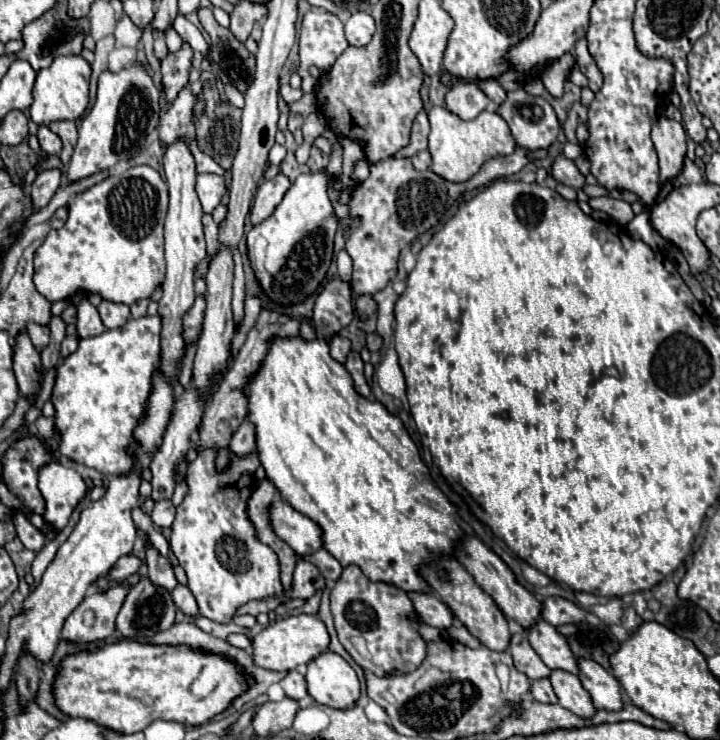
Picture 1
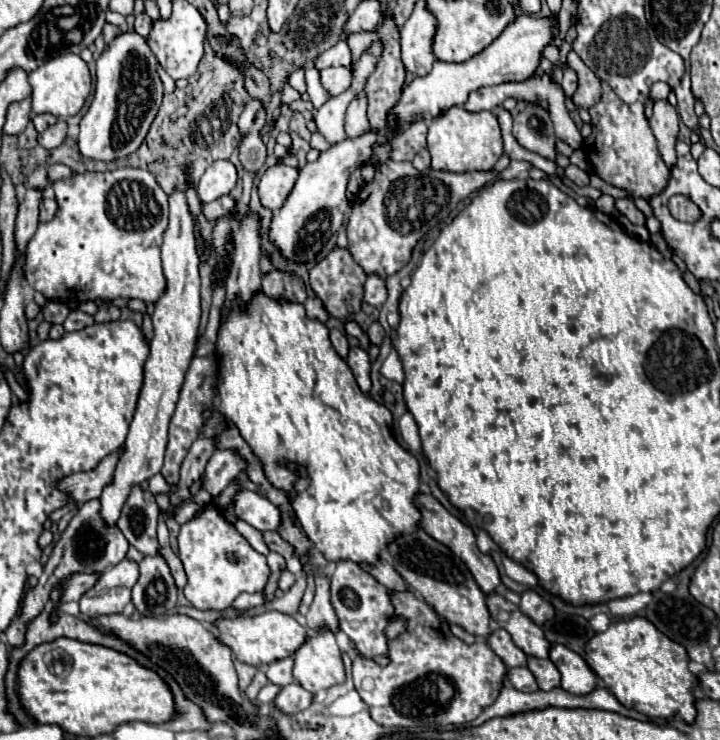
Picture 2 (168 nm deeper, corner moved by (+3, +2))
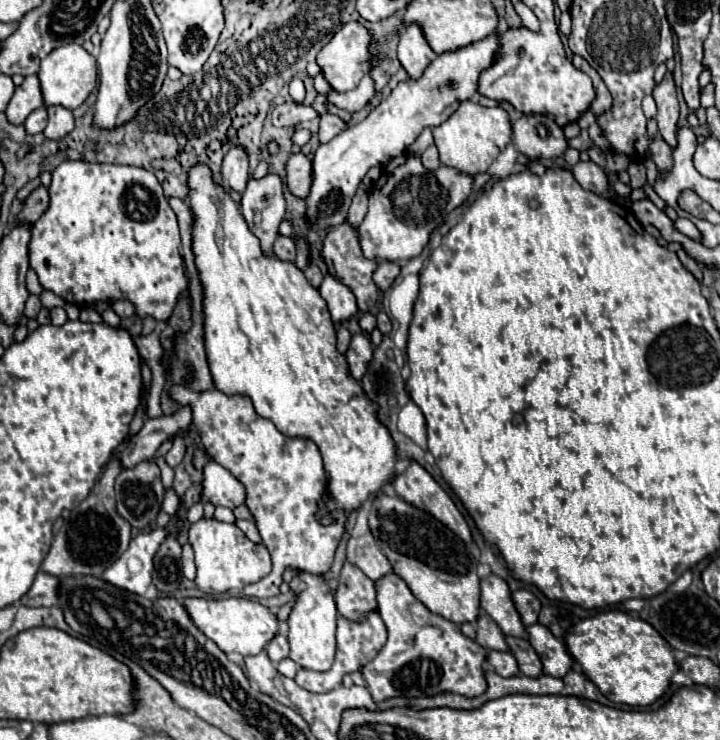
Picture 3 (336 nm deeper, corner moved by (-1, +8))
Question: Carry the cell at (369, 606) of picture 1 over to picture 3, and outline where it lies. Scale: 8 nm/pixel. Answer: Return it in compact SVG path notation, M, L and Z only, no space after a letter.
M344 562L338 592L336 592L338 612L350 622L364 622L370 612L376 610L376 584L352 562Z

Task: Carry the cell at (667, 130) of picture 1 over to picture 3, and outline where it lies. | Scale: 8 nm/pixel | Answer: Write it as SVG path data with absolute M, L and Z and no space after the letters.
M668 72L664 80L654 88L654 100L658 106L658 132L666 140L670 148L676 148L676 122L678 122L678 98L676 98L676 86L672 80L672 74Z

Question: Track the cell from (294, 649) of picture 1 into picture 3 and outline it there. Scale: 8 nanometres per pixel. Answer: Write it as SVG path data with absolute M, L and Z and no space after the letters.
M186 598L184 600L186 610L190 612L190 618L194 624L218 644L218 648L226 654L238 652L242 656L260 654L272 638L278 634L278 616L270 612L270 608L262 606L256 600L250 598L224 598L224 600L204 600L204 598Z

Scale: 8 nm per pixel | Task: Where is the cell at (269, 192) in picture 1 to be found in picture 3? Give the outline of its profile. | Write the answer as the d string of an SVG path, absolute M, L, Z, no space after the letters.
M300 152L300 154L292 154L286 162L286 184L288 190L298 196L304 198L306 192L310 190L310 176L312 176L312 164L310 160Z

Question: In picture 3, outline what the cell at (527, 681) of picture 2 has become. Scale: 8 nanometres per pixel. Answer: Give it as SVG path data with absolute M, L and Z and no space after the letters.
M490 652L488 654L488 662L496 668L496 672L500 676L512 678L512 676L520 676L522 674L520 668L518 668L516 658L510 652Z

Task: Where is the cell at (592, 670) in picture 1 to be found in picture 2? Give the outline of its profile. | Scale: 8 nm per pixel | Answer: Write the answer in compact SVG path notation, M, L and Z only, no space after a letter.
M552 644L550 660L554 662L554 666L558 666L562 690L578 694L578 696L594 690L596 676L580 654L574 654L570 648L566 648L562 644Z

